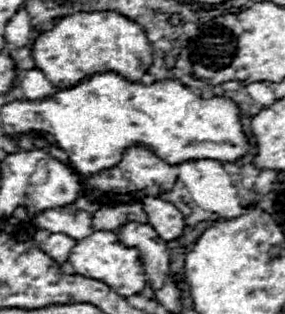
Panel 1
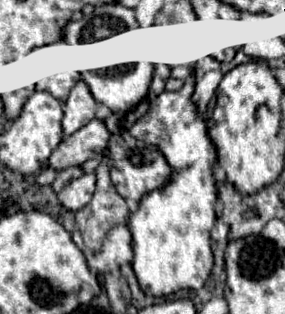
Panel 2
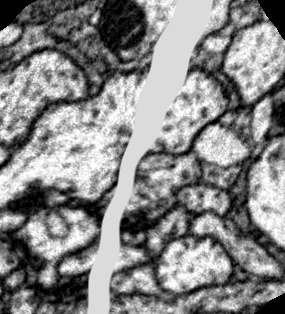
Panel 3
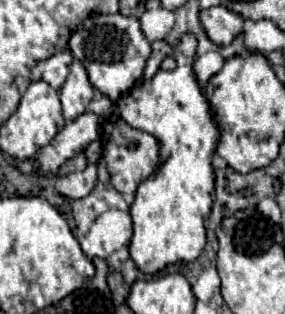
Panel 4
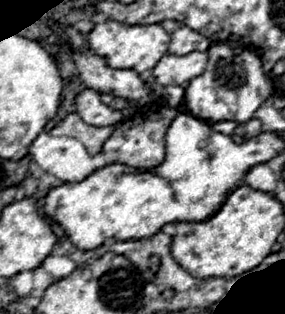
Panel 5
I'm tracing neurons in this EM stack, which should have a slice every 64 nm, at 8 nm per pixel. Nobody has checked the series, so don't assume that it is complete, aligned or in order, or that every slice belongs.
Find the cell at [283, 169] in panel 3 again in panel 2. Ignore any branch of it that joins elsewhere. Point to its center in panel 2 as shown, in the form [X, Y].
[25, 266]

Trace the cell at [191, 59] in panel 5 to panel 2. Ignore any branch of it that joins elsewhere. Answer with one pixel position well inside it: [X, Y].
[79, 111]

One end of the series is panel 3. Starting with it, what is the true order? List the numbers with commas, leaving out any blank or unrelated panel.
3, 1, 5, 4, 2

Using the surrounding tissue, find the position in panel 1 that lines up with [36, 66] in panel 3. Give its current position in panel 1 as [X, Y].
[110, 26]

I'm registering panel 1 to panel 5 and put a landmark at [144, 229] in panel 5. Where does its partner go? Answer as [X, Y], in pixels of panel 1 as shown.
[171, 91]

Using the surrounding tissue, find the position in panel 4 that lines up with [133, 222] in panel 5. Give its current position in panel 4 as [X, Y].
[197, 193]

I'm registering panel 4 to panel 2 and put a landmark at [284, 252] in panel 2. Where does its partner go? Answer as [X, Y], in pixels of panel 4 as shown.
[277, 230]

